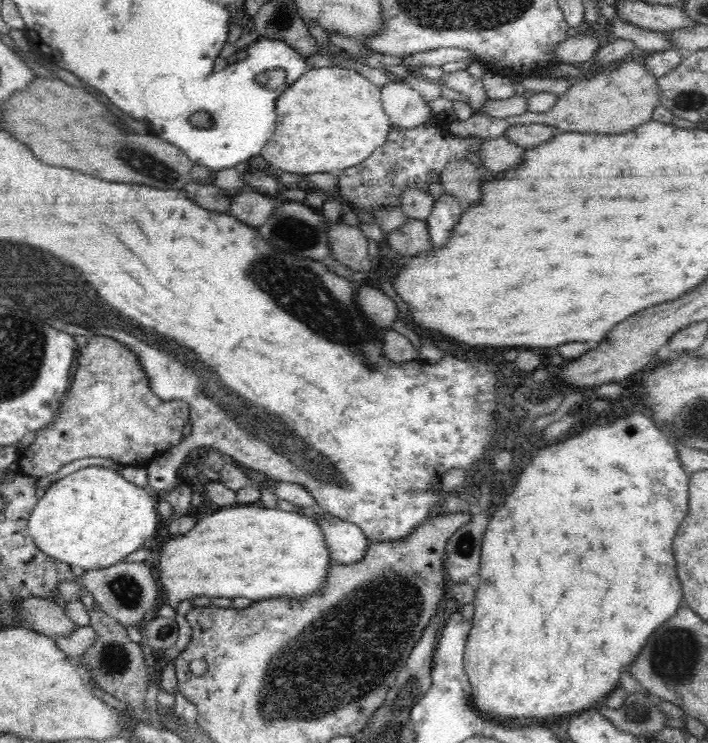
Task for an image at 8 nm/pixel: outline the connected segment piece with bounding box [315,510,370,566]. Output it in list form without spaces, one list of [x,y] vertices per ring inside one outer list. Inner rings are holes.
[[[324,512],[315,522],[322,528],[326,538],[331,565],[349,566],[361,562],[369,551],[369,541],[364,532],[350,522],[340,521]]]

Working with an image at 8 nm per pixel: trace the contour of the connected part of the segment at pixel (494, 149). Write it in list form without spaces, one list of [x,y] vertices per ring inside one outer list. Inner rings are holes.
[[[502,135],[482,142],[479,157],[486,169],[493,173],[509,172],[518,168],[524,162],[527,148],[512,143],[508,137]]]

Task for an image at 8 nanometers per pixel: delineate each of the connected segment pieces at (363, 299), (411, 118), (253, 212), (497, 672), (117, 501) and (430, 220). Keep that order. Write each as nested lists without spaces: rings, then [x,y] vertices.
[[[359,285],[358,304],[362,308],[362,312],[368,316],[368,320],[372,322],[372,326],[376,330],[388,330],[392,326],[392,322],[398,316],[398,308],[394,304],[394,300],[390,300],[382,290],[368,286]]]
[[[393,78],[381,89],[381,101],[386,115],[390,117],[390,123],[402,129],[424,124],[437,115],[426,105],[427,102],[418,90],[397,78]]]
[[[244,186],[240,190],[240,194],[232,196],[232,204],[228,208],[228,213],[234,215],[236,219],[244,222],[244,224],[258,228],[274,212],[273,201],[268,195],[263,195]]]
[[[634,412],[627,417],[620,417],[614,423],[607,423],[606,426],[594,426],[594,428],[588,428],[586,430],[578,429],[574,432],[582,432],[580,436],[574,436],[562,444],[556,444],[556,446],[550,446],[550,448],[544,448],[532,464],[528,464],[520,476],[520,482],[516,484],[512,496],[508,496],[508,500],[498,508],[498,512],[494,514],[494,518],[490,520],[488,524],[488,532],[485,533],[484,540],[482,540],[481,548],[481,568],[479,571],[479,585],[475,590],[475,611],[473,614],[473,621],[471,622],[471,632],[468,638],[468,642],[465,646],[465,653],[463,654],[463,663],[465,664],[465,671],[467,672],[471,687],[472,694],[471,699],[475,708],[479,710],[482,716],[487,718],[493,718],[493,720],[499,720],[499,722],[520,722],[520,725],[530,726],[530,724],[539,724],[540,722],[556,722],[564,716],[568,717],[568,714],[572,712],[583,712],[592,708],[594,704],[602,702],[610,692],[614,692],[620,684],[620,674],[622,674],[622,668],[628,668],[640,654],[640,650],[644,648],[646,640],[650,638],[650,634],[660,628],[664,622],[668,622],[678,610],[680,610],[680,602],[682,602],[682,590],[680,590],[680,580],[676,576],[676,560],[674,560],[674,550],[672,550],[672,540],[678,532],[678,526],[682,524],[684,516],[688,514],[688,490],[690,477],[686,474],[683,466],[680,466],[681,462],[679,454],[675,449],[675,446],[670,444],[670,440],[664,436],[664,432],[654,424],[652,417],[646,416],[639,412]]]
[[[88,466],[52,483],[35,505],[28,533],[44,554],[80,570],[119,564],[156,533],[159,498],[130,483],[118,471]]]
[[[446,192],[440,198],[435,199],[434,208],[426,220],[429,239],[434,250],[440,250],[448,244],[452,236],[452,228],[458,224],[462,212],[463,208],[459,199]]]

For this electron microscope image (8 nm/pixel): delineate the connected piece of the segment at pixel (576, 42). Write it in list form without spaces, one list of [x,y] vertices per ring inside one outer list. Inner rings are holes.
[[[581,33],[576,37],[560,41],[560,44],[552,52],[552,58],[556,62],[580,66],[581,63],[597,54],[600,48],[598,35],[586,36]]]

